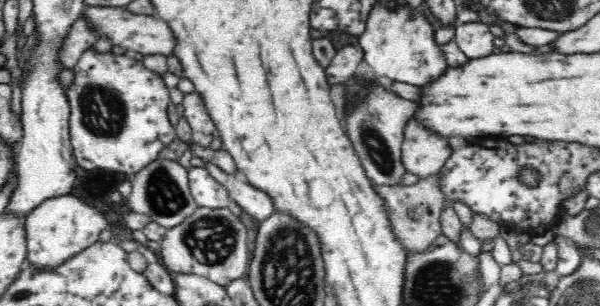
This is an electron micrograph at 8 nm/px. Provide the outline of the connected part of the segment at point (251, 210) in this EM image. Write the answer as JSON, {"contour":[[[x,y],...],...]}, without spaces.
{"contour":[[[206,162],[205,164],[205,169],[220,184],[226,186],[231,199],[243,209],[238,218],[248,229],[248,261],[250,261],[254,251],[253,247],[256,244],[259,221],[276,211],[274,198],[268,195],[266,191],[262,191],[251,184],[244,184],[235,175],[224,173],[211,162]]]}

